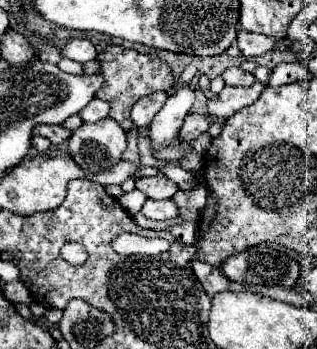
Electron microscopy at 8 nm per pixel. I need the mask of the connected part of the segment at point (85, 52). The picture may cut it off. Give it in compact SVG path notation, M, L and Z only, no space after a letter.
M73 38L73 40L69 40L65 44L63 56L69 58L69 60L85 64L85 62L89 62L89 60L93 60L97 56L97 50L91 44L91 40L87 40L87 38Z

